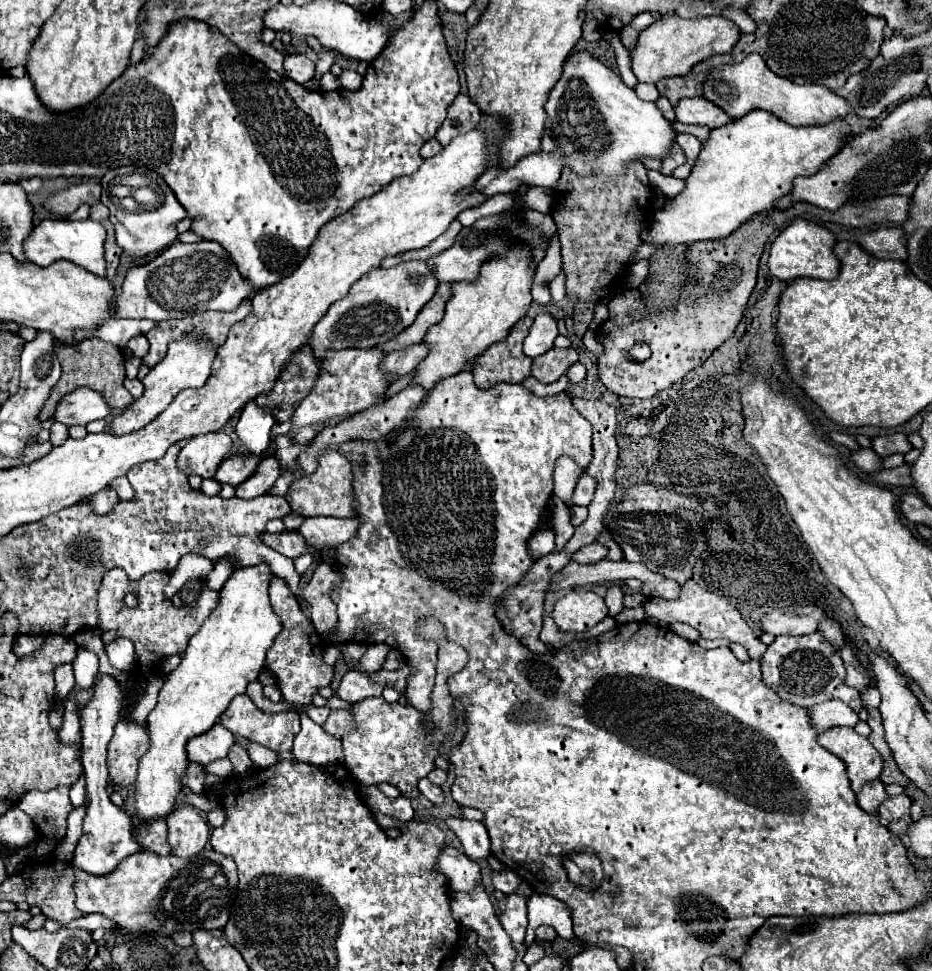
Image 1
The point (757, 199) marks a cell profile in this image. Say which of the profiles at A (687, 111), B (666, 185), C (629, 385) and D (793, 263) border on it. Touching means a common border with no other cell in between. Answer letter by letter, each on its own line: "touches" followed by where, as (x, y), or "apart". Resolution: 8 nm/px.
A: touches (722, 125)
B: touches (680, 191)
C: touches (732, 231)
D: apart

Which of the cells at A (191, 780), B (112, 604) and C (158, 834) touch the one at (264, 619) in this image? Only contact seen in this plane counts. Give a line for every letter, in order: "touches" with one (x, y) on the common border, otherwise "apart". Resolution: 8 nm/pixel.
A: touches (182, 775)
B: touches (202, 623)
C: touches (151, 818)

